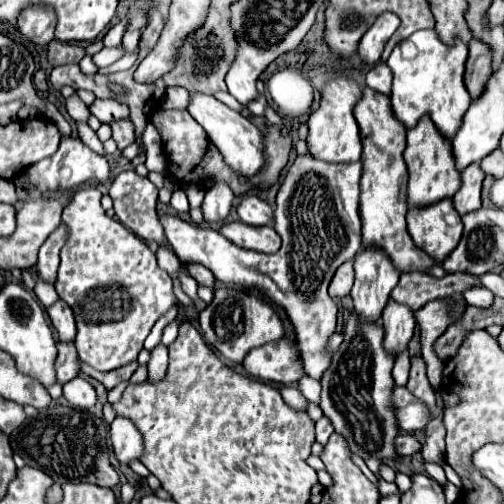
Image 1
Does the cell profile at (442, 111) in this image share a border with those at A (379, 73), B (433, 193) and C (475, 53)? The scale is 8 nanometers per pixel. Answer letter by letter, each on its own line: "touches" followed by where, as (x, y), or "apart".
A: touches (392, 77)
B: touches (434, 125)
C: touches (464, 72)

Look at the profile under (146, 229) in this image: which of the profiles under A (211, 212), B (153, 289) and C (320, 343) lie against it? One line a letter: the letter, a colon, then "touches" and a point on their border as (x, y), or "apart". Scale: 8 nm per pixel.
A: apart
B: touches (129, 229)
C: touches (162, 229)

